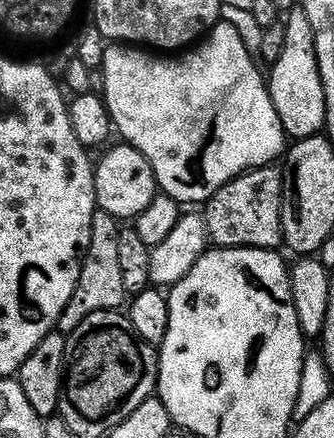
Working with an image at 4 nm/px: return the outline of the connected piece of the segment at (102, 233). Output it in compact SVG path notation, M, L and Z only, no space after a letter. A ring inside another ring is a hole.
M95 210L92 217L92 229L88 245L81 252L80 266L76 289L72 289L72 297L64 305L56 327L57 330L68 333L88 317L88 313L97 311L117 311L127 302L128 296L124 289L124 276L120 274L120 253L116 250L119 220L112 213Z

